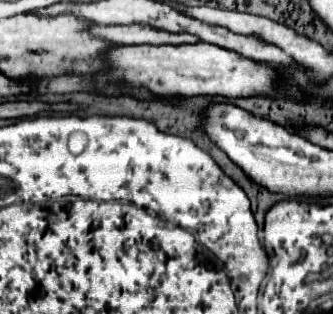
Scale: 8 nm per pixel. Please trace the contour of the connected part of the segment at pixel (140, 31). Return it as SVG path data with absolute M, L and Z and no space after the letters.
M107 25L93 27L93 33L119 45L183 45L201 41L191 33L169 33L163 29L153 29L151 25Z

